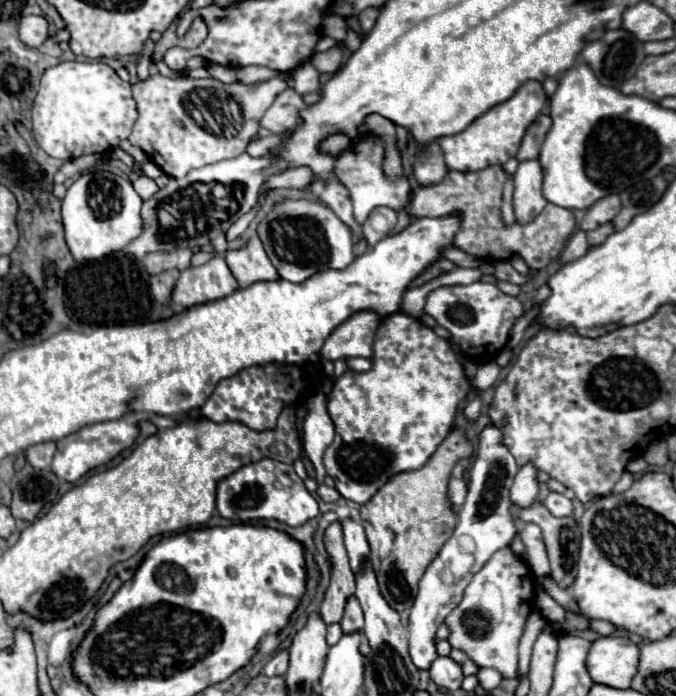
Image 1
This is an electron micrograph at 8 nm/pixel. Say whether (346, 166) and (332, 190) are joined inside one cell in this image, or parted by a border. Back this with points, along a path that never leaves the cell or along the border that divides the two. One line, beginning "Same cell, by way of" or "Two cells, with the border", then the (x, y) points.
Two cells, with the border (336, 178), (346, 187), (346, 190), (349, 190), (350, 198), (353, 204), (354, 218), (357, 220), (357, 223), (362, 224)

